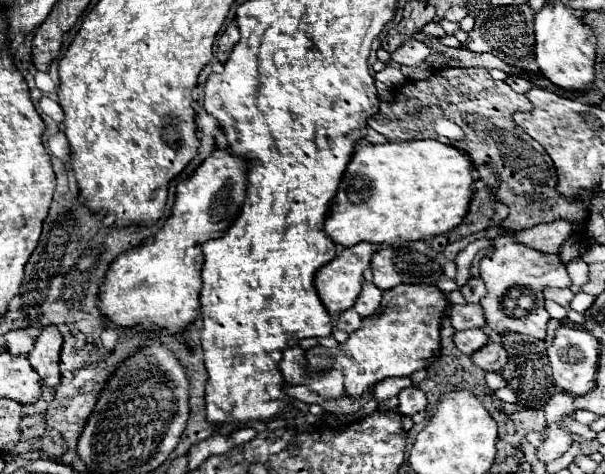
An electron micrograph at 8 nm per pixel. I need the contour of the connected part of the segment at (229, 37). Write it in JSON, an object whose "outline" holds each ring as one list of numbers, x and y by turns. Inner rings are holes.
{"outline":[[227,25,227,29,223,31,223,35,219,37,219,45,217,45,217,59,221,63,227,61,229,51,233,49,233,45,239,41,239,27,237,25]]}

